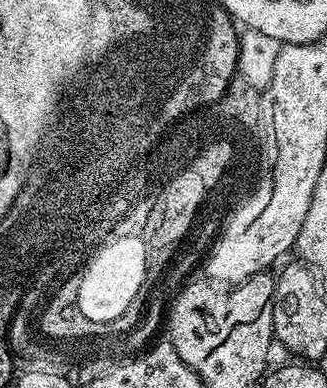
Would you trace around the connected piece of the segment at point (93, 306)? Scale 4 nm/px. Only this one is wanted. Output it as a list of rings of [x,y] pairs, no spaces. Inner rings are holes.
[[[118,242],[102,253],[101,257],[88,270],[82,270],[83,278],[79,285],[78,306],[83,316],[93,321],[113,321],[119,319],[122,314],[131,306],[131,302],[146,287],[145,276],[149,268],[149,256],[141,256],[146,248],[145,244],[136,242]]]

